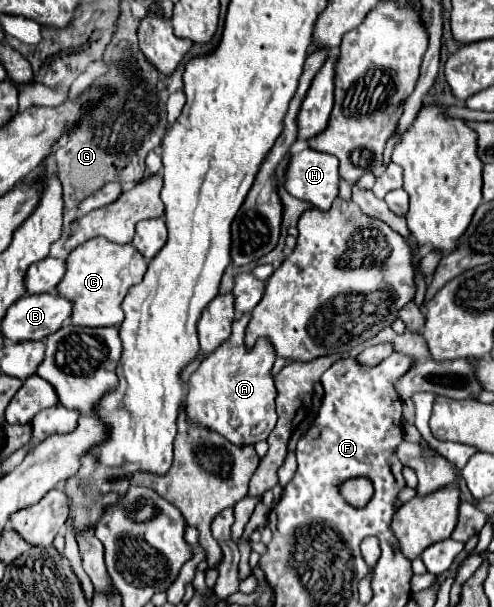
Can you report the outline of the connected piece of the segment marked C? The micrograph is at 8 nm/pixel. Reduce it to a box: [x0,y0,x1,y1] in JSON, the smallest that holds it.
[58,237,146,327]

